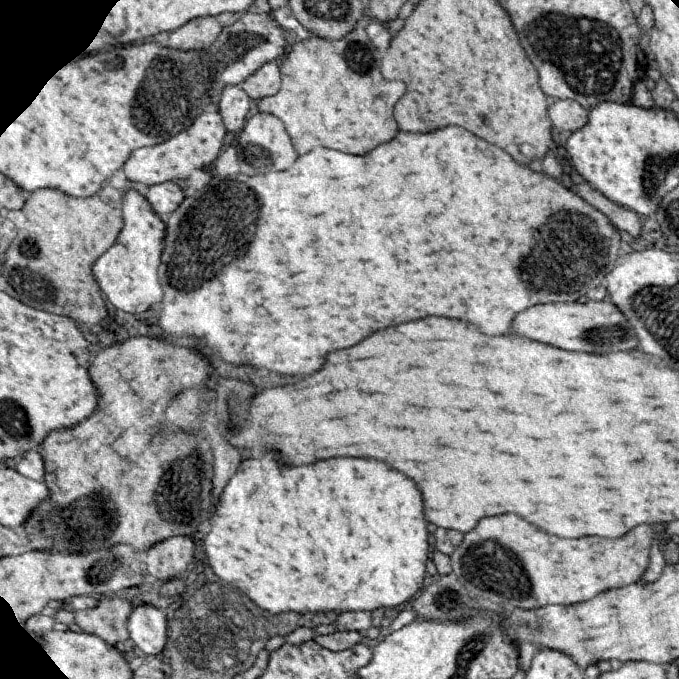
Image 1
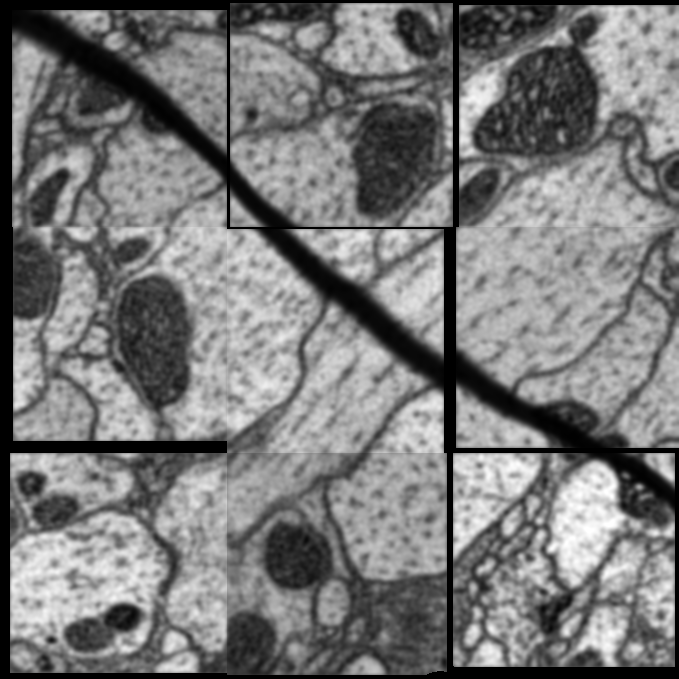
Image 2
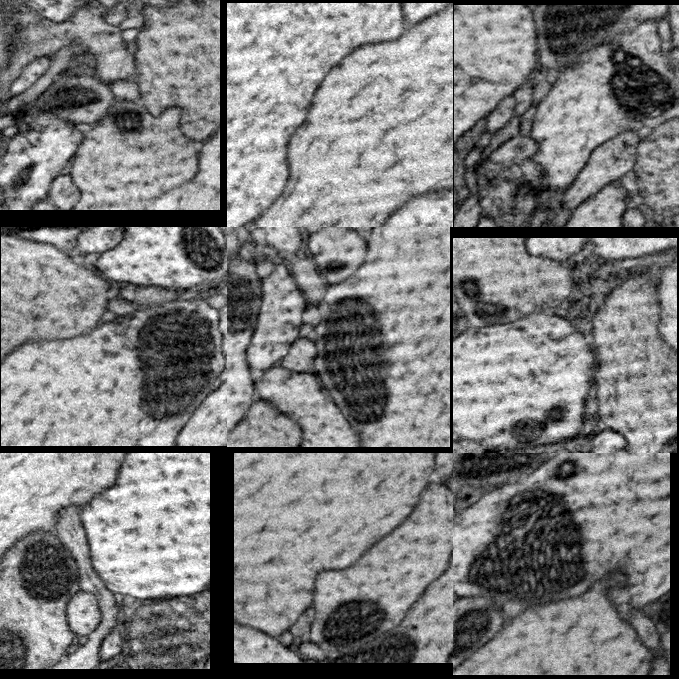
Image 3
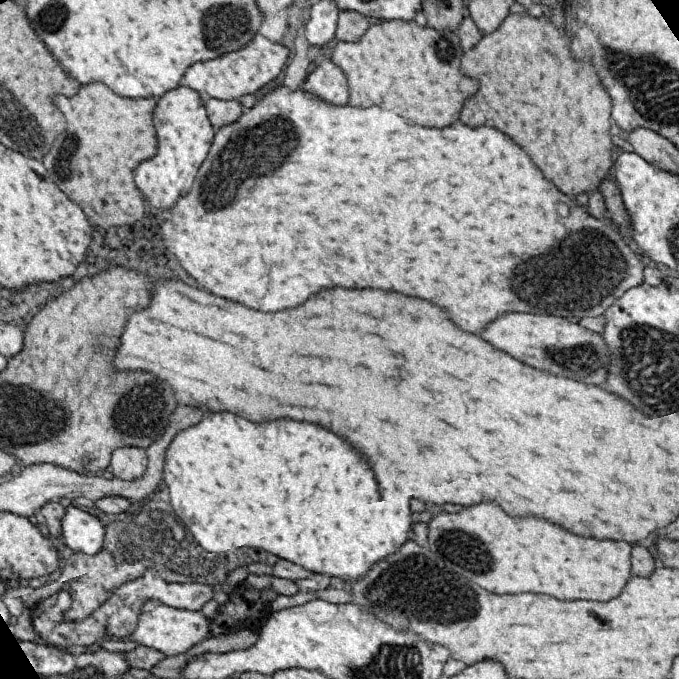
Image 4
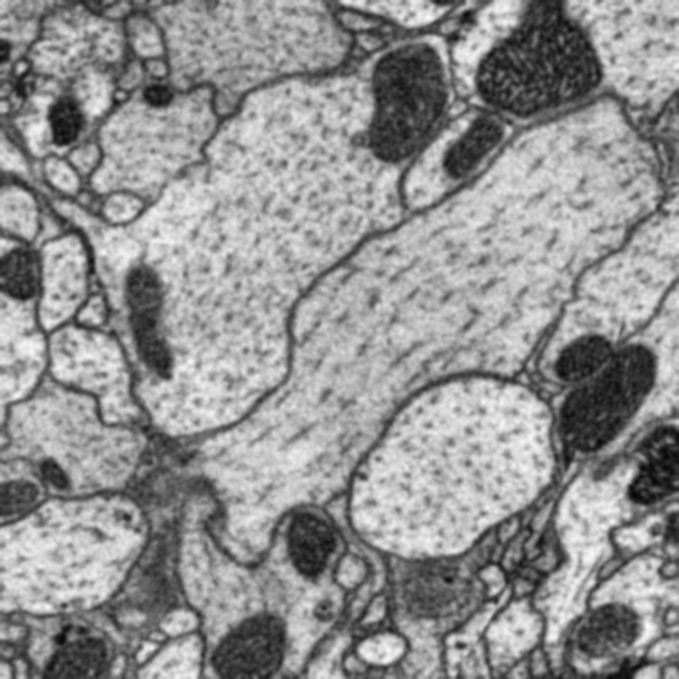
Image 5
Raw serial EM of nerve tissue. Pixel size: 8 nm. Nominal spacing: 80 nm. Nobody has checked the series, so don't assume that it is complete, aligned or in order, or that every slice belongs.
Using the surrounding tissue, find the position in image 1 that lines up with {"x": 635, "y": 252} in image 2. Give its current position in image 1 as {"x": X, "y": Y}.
{"x": 661, "y": 500}

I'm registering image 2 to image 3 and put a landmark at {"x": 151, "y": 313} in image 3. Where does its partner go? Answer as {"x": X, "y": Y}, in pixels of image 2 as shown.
{"x": 370, "y": 109}

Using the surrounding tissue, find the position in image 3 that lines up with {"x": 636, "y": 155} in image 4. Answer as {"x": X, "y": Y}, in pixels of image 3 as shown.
{"x": 107, "y": 252}

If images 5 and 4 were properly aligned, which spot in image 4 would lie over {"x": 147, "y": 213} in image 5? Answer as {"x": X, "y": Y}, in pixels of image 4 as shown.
{"x": 338, "y": 109}

